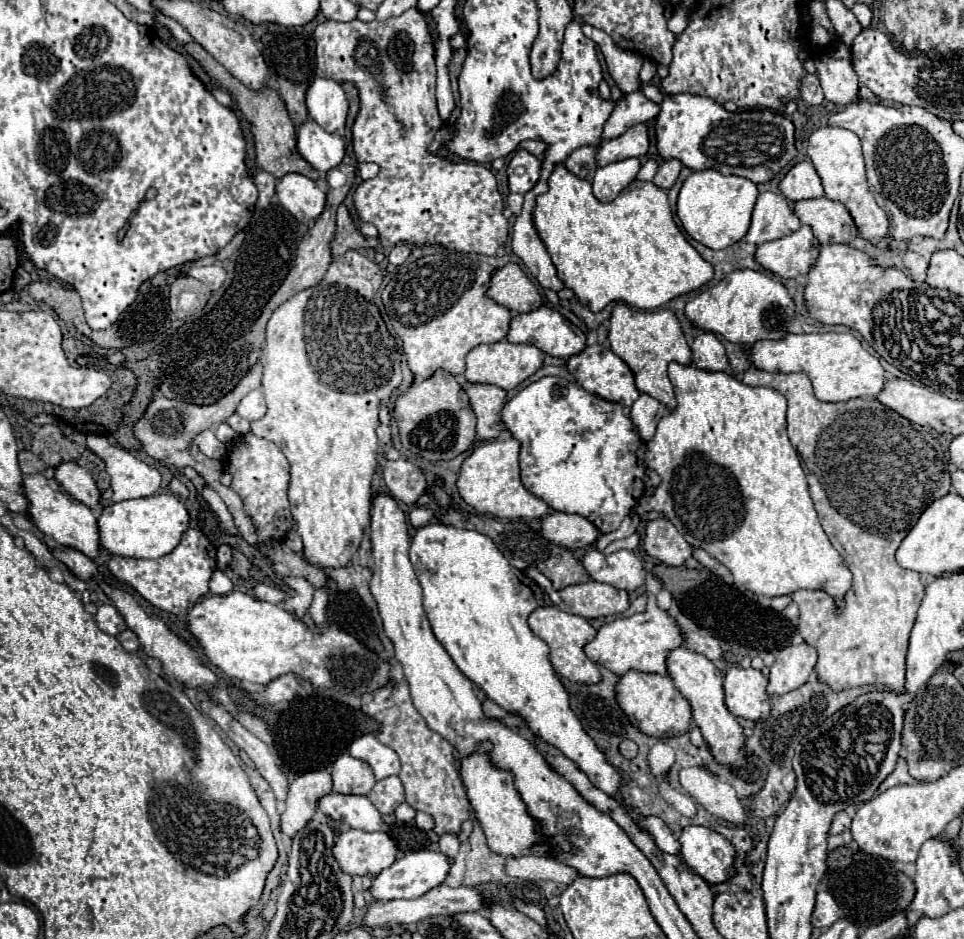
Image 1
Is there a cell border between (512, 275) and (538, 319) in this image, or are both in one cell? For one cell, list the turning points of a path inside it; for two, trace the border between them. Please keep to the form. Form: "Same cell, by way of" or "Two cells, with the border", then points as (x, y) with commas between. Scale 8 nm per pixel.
Two cells, with the border (513, 313), (525, 313), (528, 311), (533, 311), (537, 308), (540, 308), (542, 305), (546, 303)

